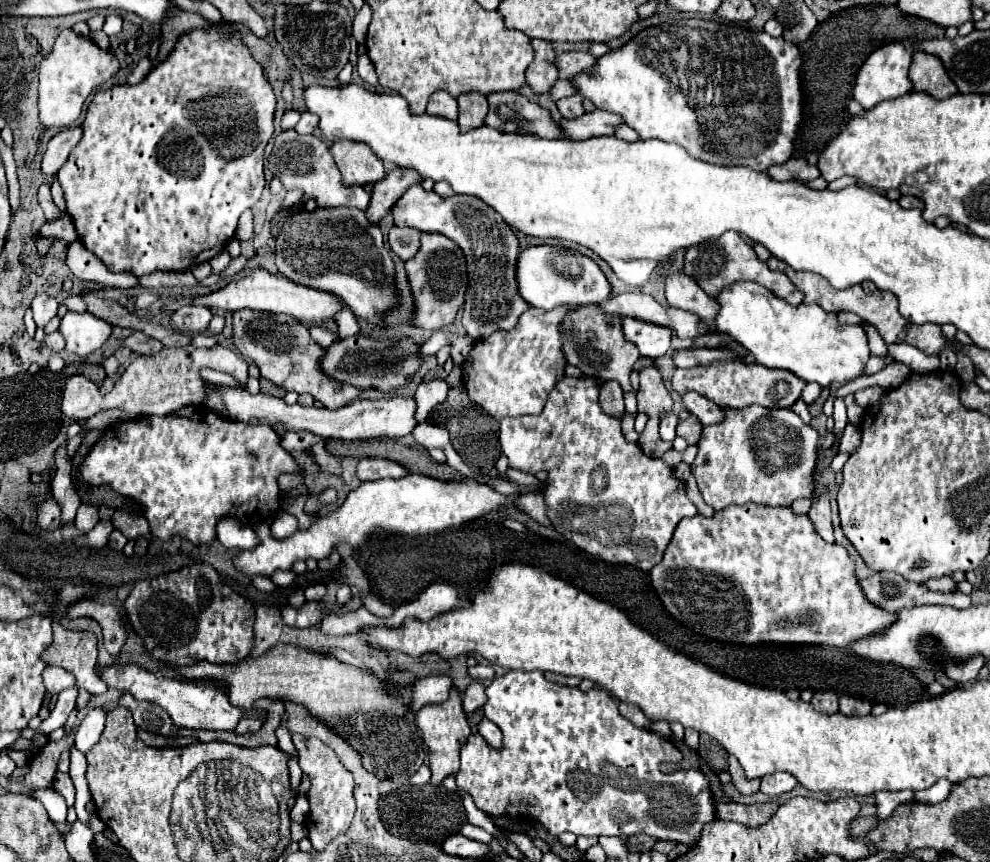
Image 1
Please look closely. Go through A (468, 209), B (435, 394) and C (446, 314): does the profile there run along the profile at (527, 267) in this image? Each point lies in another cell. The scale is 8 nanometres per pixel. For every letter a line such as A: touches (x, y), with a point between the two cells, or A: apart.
A: touches (516, 281)
B: apart
C: apart

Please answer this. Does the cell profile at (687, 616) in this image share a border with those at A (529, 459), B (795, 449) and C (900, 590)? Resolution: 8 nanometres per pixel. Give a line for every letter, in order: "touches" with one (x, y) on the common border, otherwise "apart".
A: touches (669, 541)
B: touches (752, 503)
C: touches (871, 601)

